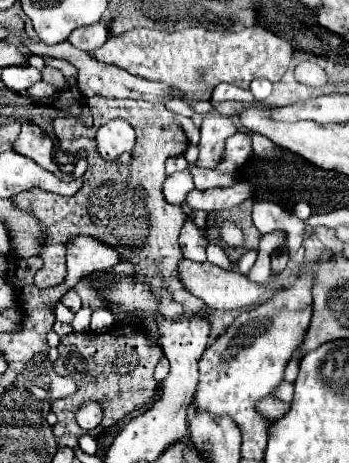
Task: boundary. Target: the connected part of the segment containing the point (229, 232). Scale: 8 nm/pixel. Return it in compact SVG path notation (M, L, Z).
M223 223L221 225L221 239L225 241L225 243L229 243L229 245L243 245L243 231L237 227L237 225L233 225L233 223Z

